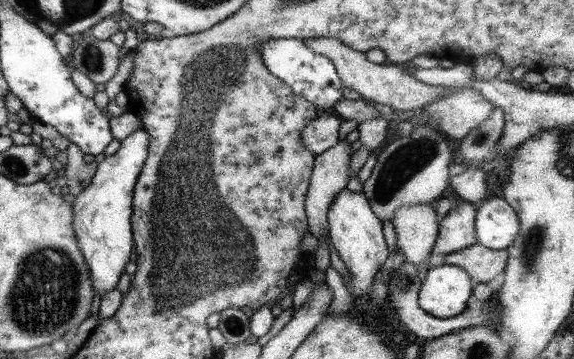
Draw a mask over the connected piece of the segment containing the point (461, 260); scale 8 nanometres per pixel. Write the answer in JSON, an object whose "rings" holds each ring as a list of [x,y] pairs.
{"rings":[[[480,243],[471,245],[445,255],[445,264],[463,268],[473,283],[489,283],[496,279],[499,273],[505,271],[508,262],[507,250],[493,251],[483,247]]]}

